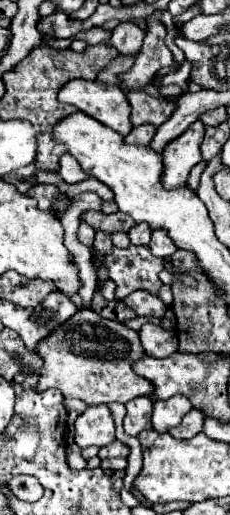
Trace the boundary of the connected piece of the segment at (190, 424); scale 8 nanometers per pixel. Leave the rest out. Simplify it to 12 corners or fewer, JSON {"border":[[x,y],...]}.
{"border":[[191,410],[179,426],[171,428],[173,438],[191,438],[203,430],[205,414]]}

